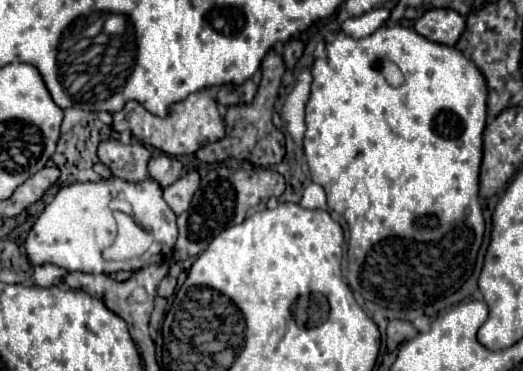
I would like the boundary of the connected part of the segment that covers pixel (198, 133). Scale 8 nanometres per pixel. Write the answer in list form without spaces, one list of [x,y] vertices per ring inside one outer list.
[[[201,90],[191,94],[189,98],[175,102],[169,110],[169,114],[165,118],[155,116],[151,112],[147,112],[139,102],[129,100],[121,112],[113,114],[113,124],[111,128],[115,132],[123,132],[123,130],[131,130],[131,134],[143,142],[143,144],[151,144],[153,148],[169,154],[169,156],[183,156],[183,154],[193,154],[197,152],[203,144],[207,142],[215,142],[221,140],[225,136],[225,128],[223,128],[223,118],[219,116],[217,110],[217,102],[213,98],[211,90]]]

